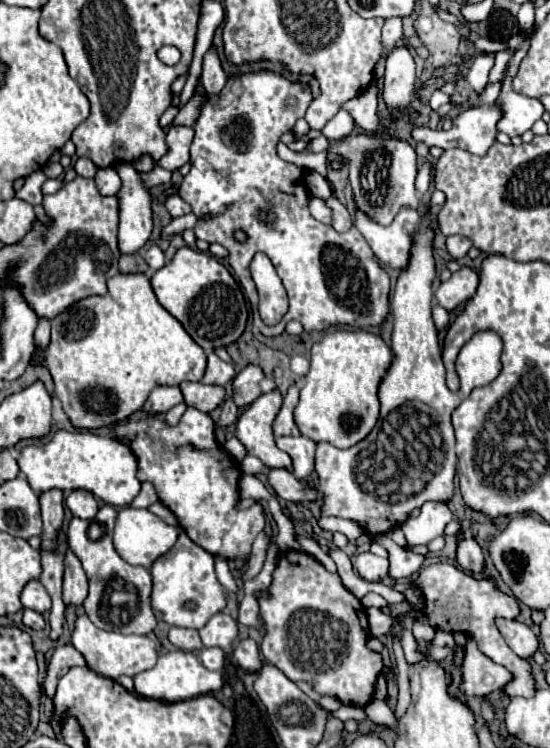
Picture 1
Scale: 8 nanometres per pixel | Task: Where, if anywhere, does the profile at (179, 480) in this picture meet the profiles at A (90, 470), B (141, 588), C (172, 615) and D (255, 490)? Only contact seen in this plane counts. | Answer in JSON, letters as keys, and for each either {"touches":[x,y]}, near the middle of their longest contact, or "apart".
{"A":{"touches":[132,454]},"B":"apart","C":{"touches":[196,543]},"D":{"touches":[238,486]}}

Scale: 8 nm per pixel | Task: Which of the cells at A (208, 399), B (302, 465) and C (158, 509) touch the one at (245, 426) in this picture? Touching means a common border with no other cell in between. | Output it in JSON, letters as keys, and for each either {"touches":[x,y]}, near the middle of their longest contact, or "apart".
{"A":"apart","B":{"touches":[284,452]},"C":"apart"}

